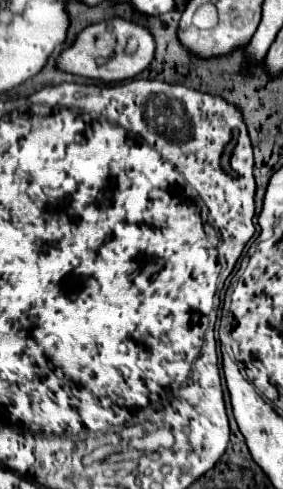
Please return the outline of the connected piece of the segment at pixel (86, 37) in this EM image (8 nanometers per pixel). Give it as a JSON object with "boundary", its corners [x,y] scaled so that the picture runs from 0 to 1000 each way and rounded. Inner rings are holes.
{"boundary":[[[399,35],[399,39],[357,43],[357,47],[336,47],[293,59],[265,92],[223,104],[201,125],[208,125],[208,141],[223,145],[392,170],[392,166],[435,166],[435,162],[463,162],[491,153],[534,133],[541,121],[548,121],[548,76],[527,63],[527,55],[477,47],[463,39]],[[456,80],[484,84],[477,104],[449,104]]]}

